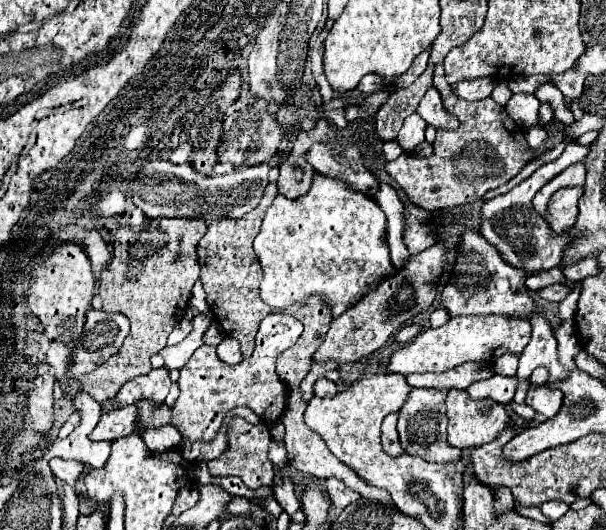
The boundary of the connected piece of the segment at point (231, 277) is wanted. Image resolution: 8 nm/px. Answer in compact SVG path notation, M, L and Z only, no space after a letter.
M269 184L263 194L263 200L259 202L259 206L255 210L247 212L239 220L223 218L215 226L209 226L197 246L197 256L199 256L199 262L203 264L201 282L207 292L209 308L215 314L221 330L241 344L241 354L245 358L251 356L251 352L255 348L255 334L257 334L261 320L267 314L277 312L275 308L267 306L259 296L259 284L263 278L263 270L259 266L259 260L255 258L255 252L251 246L251 242L259 234L263 216L275 196L277 196L277 186Z

